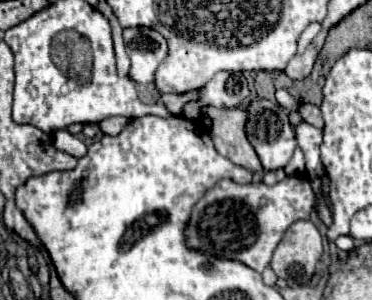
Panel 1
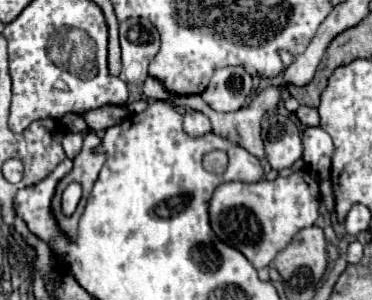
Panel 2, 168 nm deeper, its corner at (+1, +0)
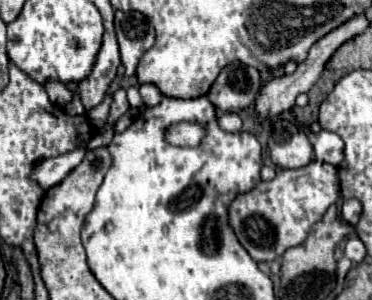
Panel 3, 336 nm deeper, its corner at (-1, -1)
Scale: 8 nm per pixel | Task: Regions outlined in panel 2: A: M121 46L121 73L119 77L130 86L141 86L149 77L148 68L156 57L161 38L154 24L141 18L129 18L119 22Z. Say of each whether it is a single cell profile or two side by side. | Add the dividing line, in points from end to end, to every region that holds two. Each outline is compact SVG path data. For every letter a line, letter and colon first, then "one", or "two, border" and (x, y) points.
A: one

